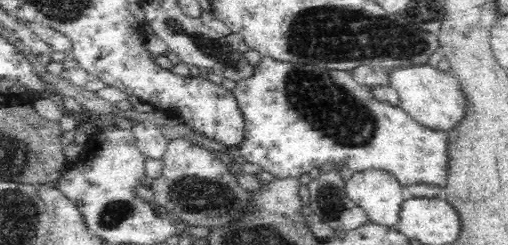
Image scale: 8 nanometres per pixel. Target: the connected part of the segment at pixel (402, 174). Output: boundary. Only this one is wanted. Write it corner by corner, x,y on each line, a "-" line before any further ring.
262,58
261,61
254,66
254,74
251,77
239,80
233,89
234,95
237,97
238,105
243,111
245,142
237,146
235,160
239,162
247,162
261,168
263,172
273,174
277,179
289,178
291,176
299,176
308,174
312,168
333,167
339,165
345,168
346,173
361,172
361,170
371,170
371,168
380,168
386,170
397,177
397,180
403,186
409,184
433,184
443,187
448,177
449,162
449,136
443,130
431,130
427,126
423,126
419,122
415,122
401,106
393,106
387,104
385,100
380,100
373,96
371,88
359,85
349,70
328,70
315,65
307,64
291,64
289,62
278,62
272,58

